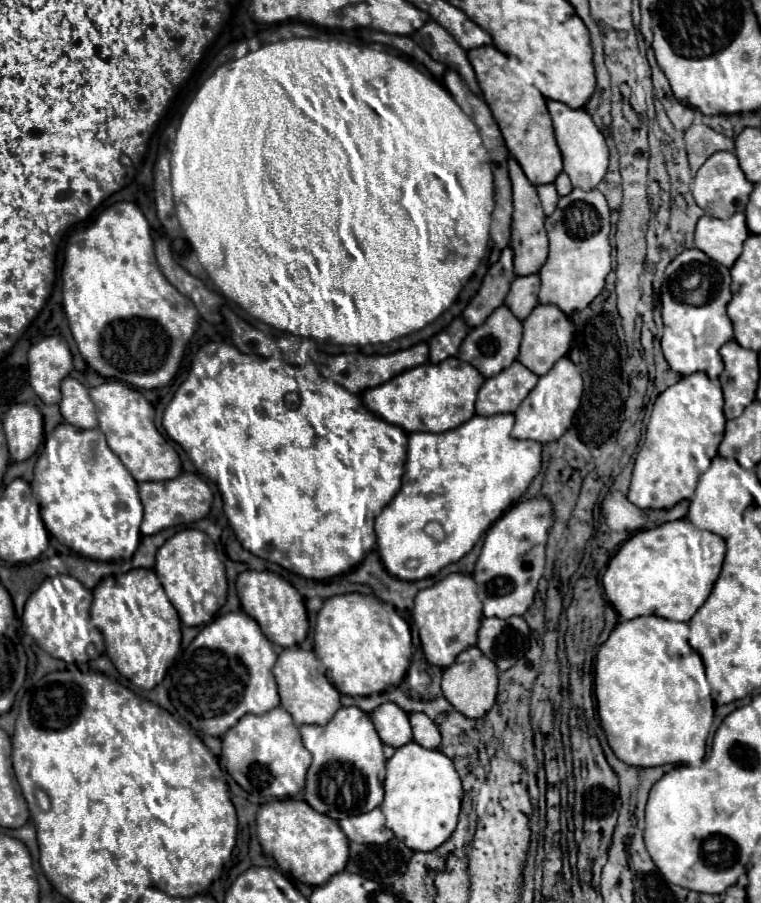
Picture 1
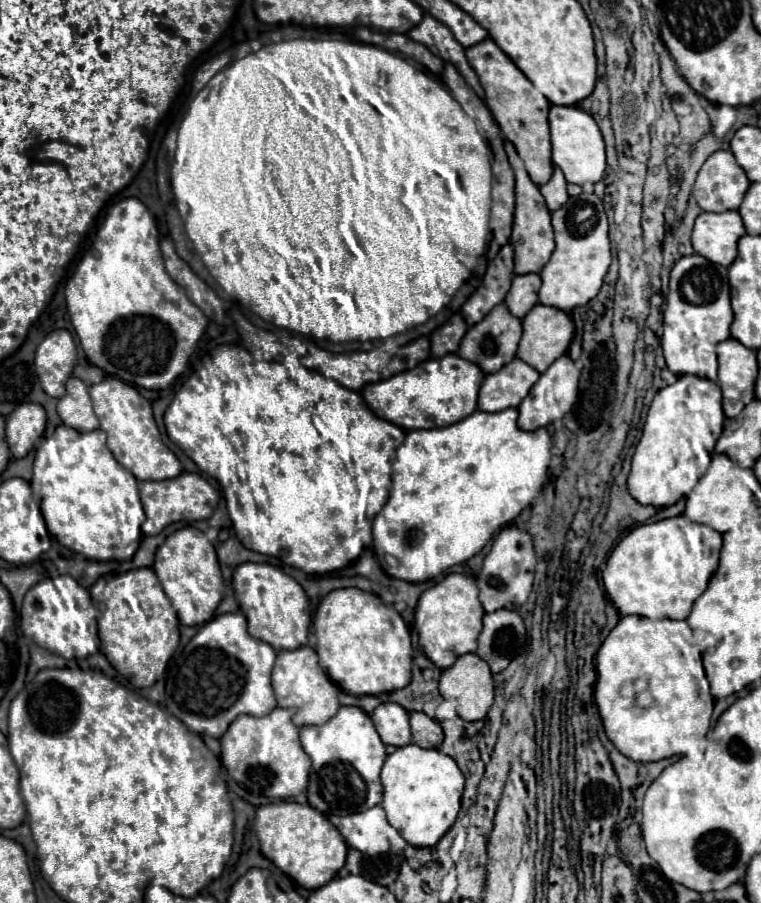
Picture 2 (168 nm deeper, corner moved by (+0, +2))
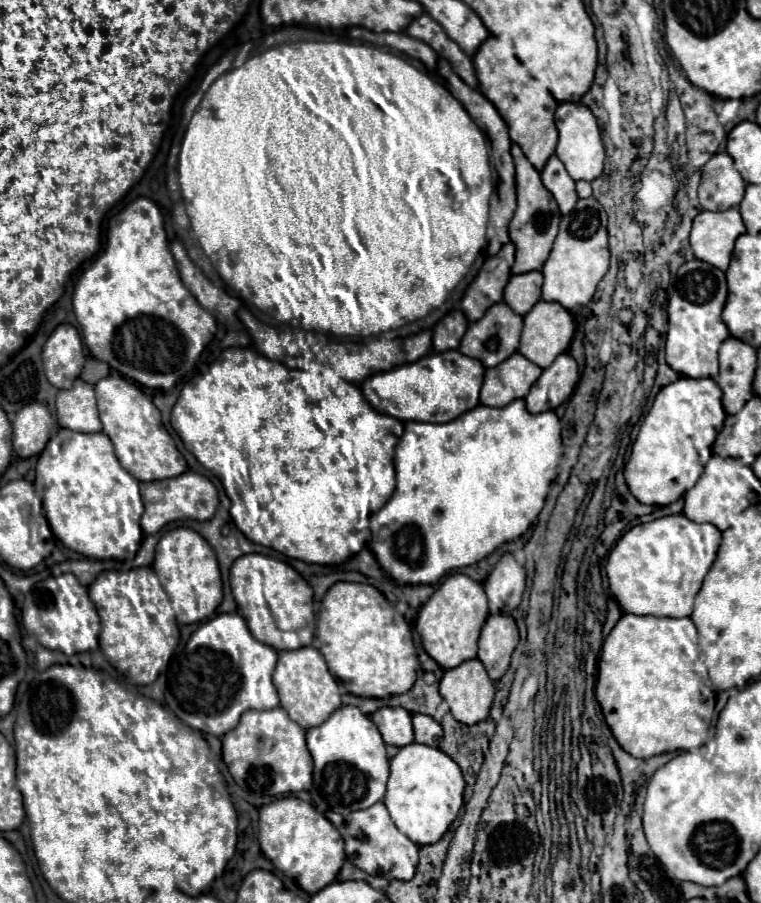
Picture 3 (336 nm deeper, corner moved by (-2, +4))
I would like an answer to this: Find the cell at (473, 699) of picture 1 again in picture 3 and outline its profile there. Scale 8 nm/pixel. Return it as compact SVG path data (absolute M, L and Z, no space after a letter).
M470 659L444 671L444 677L440 679L440 695L460 723L476 725L488 717L494 699L494 683L480 659Z

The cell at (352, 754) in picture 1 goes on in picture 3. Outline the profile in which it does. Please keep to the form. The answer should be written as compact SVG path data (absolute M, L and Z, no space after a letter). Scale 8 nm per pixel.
M342 705L336 709L328 721L306 731L306 743L314 759L314 787L310 789L310 795L320 813L336 811L346 815L368 809L384 799L388 781L386 745L372 719L358 707Z

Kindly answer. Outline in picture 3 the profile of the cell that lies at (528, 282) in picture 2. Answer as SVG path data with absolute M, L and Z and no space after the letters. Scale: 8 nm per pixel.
M540 271L512 275L504 289L504 301L518 315L526 315L540 301L540 287L542 287Z

